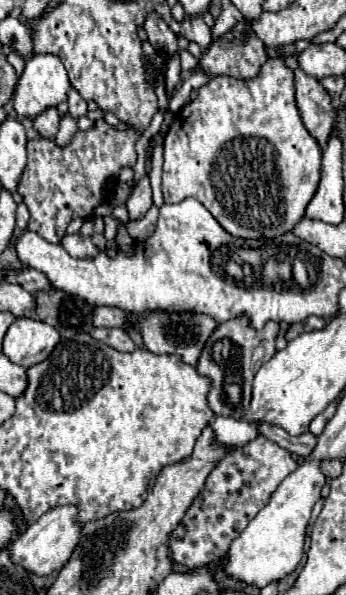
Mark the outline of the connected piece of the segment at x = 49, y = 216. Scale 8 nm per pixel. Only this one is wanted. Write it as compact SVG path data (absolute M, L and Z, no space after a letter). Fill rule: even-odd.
M96 120L86 132L78 130L68 146L58 146L50 138L28 140L28 162L18 182L18 194L30 210L28 228L52 244L66 234L66 226L76 220L88 220L94 210L112 198L112 188L122 168L134 168L138 154L134 144L140 132L132 126L118 130L104 120Z

